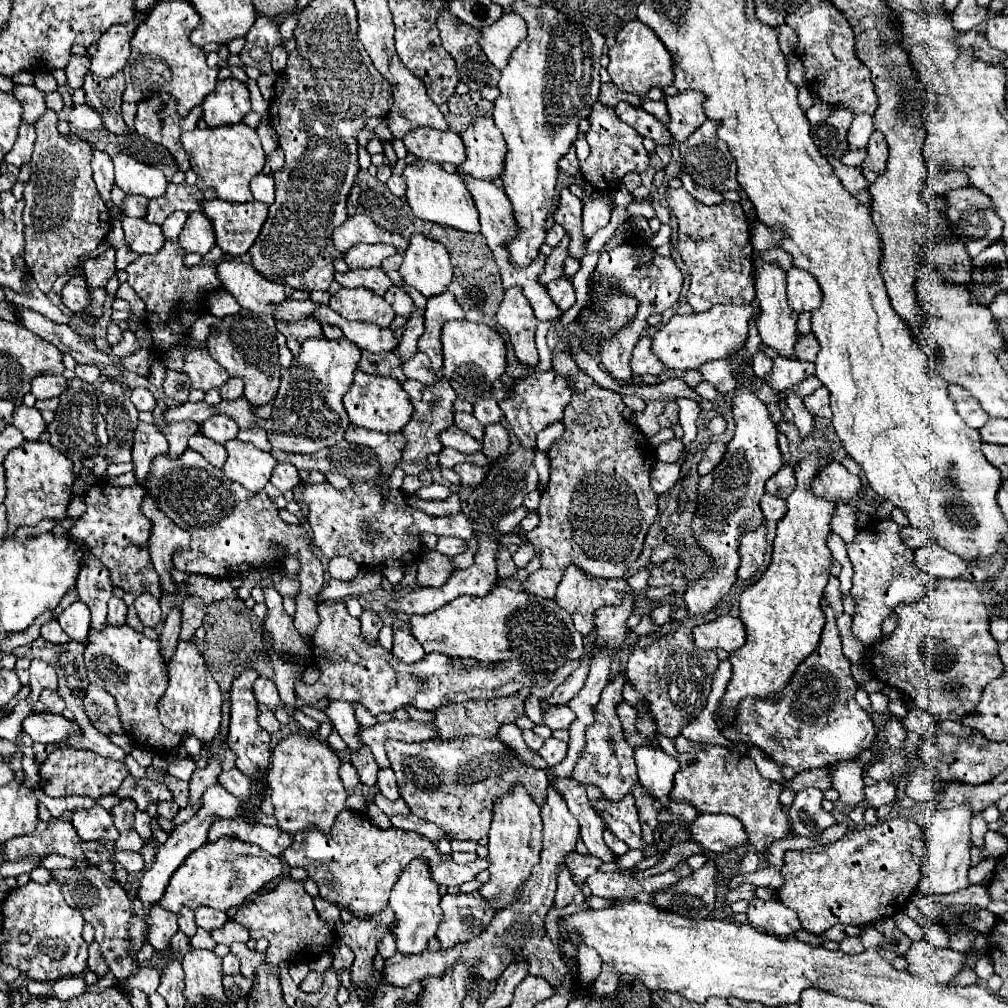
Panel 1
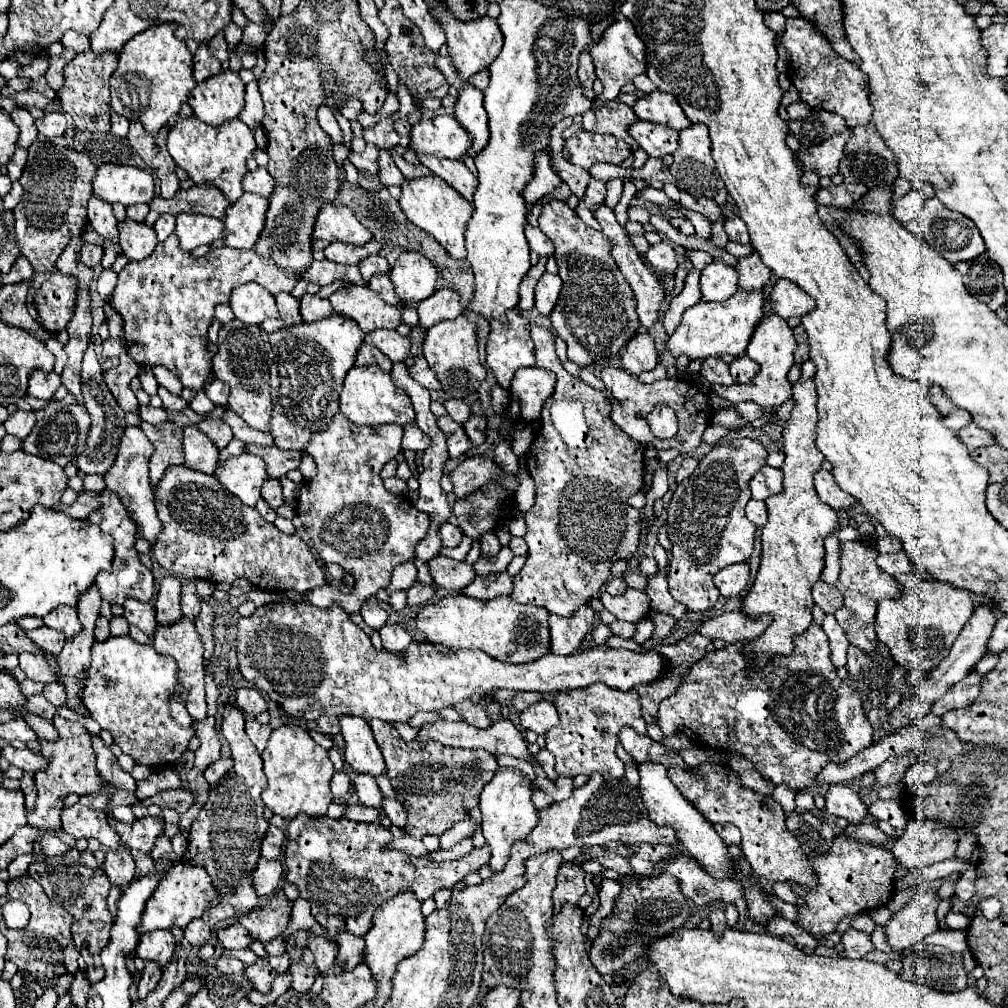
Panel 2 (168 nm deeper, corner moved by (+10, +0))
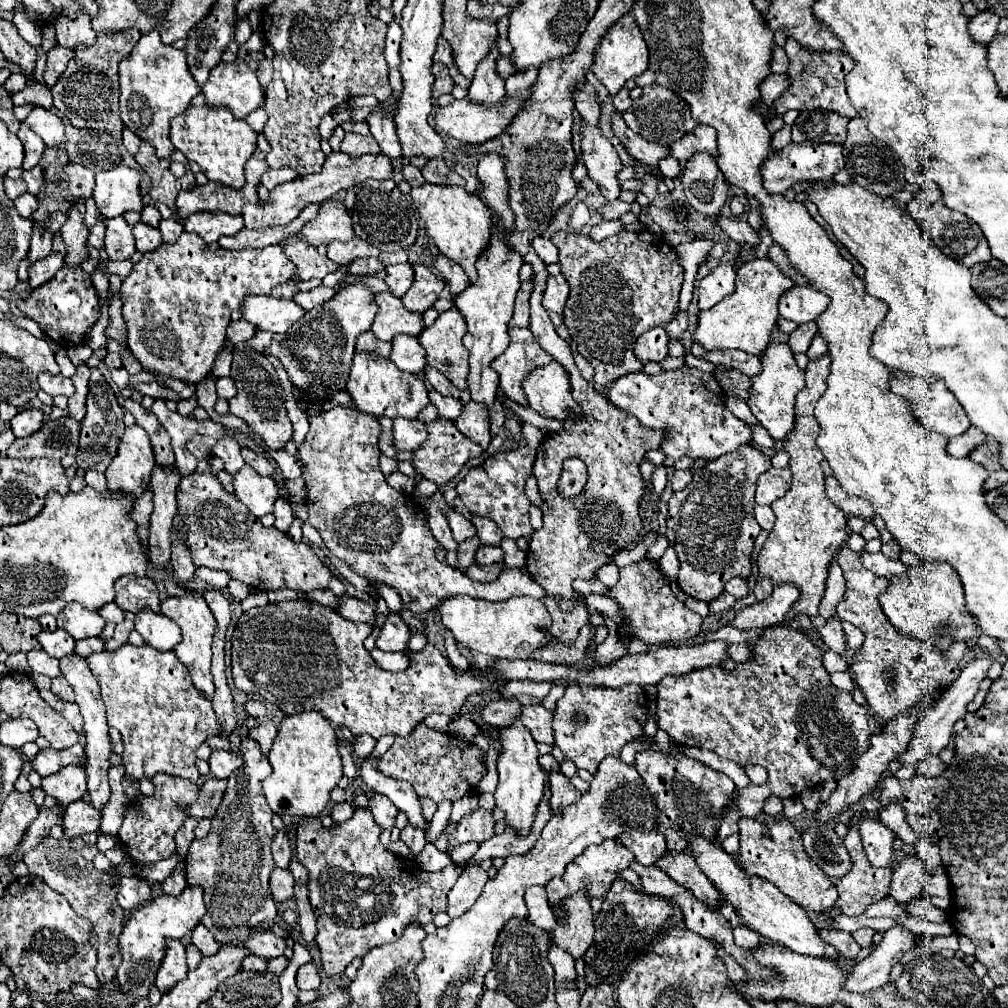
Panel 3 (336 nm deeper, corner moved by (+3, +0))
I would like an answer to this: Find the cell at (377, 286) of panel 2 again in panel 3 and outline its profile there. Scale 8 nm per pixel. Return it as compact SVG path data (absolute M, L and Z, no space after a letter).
M394 264L394 266L386 266L386 272L388 272L388 278L386 278L386 284L390 286L392 294L402 298L408 288L412 286L414 282L414 270L412 270L412 264Z

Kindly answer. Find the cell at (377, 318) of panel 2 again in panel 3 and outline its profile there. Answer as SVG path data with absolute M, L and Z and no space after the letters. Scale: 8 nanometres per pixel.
M376 294L376 302L378 302L380 310L374 318L372 332L378 340L392 342L392 338L396 334L420 336L420 332L424 330L422 314L408 312L404 308L402 300L392 296L392 294Z

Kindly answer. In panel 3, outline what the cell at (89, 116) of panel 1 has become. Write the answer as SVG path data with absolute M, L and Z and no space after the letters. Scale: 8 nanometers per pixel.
M32 108L28 118L24 120L32 132L36 132L46 146L58 146L64 144L64 124L62 120L44 108Z

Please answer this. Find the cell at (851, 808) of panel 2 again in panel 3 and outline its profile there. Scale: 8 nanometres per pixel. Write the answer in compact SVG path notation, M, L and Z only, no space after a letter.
M862 818L858 822L858 830L862 834L862 844L866 856L874 868L892 868L894 866L894 840L896 832L886 828L882 822Z

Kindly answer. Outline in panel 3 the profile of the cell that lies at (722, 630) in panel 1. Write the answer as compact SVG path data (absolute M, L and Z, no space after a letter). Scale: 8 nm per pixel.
M778 584L774 586L774 592L752 606L742 608L736 614L736 620L730 622L730 626L750 630L750 628L766 628L766 626L778 626L790 612L790 608L800 598L800 590L794 584Z

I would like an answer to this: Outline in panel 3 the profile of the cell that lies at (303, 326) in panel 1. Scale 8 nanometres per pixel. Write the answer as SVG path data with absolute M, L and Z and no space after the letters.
M288 280L286 284L278 284L278 288L274 288L274 292L270 292L270 296L274 296L274 298L284 298L284 300L292 300L296 292L298 292L296 280Z

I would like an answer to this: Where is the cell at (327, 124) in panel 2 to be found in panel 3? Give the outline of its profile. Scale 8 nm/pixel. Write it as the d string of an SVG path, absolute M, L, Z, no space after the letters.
M326 114L326 116L322 118L322 122L320 122L320 136L322 136L322 140L328 140L328 138L332 136L334 128L336 128L334 118L332 118L330 114Z

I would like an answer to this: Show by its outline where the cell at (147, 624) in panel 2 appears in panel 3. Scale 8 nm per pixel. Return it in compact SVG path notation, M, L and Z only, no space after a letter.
M144 610L136 614L136 630L140 632L146 644L150 644L160 652L174 650L176 644L182 640L178 624L152 610Z

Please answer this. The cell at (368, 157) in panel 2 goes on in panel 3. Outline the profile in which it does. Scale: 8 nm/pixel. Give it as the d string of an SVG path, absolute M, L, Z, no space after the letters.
M332 152L326 156L322 172L280 184L278 188L274 188L270 192L268 202L242 206L242 218L244 218L246 228L250 228L250 230L260 230L260 228L268 228L268 226L284 226L284 224L290 224L294 218L298 218L300 212L308 204L322 204L324 200L336 196L340 190L356 188L360 182L368 180L368 178L388 180L388 178L392 178L392 174L394 174L394 164L386 154L378 154L378 156L368 154L368 156L360 156L360 158L352 160L350 156L344 156L344 152Z

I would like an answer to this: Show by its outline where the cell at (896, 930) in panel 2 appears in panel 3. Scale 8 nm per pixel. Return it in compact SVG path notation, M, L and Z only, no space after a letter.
M904 926L890 928L888 932L884 932L884 938L874 948L874 952L852 966L844 988L858 994L868 994L876 988L882 988L886 982L890 982L892 966L900 962L902 954L906 954L912 944L914 934L910 930L906 930Z

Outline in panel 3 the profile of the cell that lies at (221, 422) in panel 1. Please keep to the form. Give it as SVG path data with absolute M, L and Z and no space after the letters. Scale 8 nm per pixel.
M220 438L214 446L214 456L218 456L224 462L224 470L234 476L238 468L244 466L244 460L240 456L240 446L234 438Z

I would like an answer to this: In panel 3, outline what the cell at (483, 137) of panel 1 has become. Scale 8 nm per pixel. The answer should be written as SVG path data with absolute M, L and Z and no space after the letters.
M494 42L494 48L488 52L486 60L482 60L482 64L478 64L476 68L472 86L468 90L470 100L478 104L496 104L504 98L506 94L504 80L496 72L498 56L500 56L500 48L498 48L498 42Z

